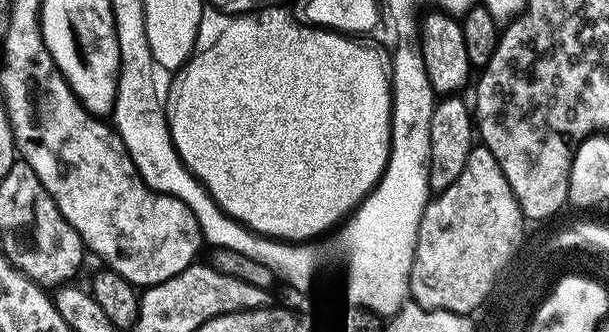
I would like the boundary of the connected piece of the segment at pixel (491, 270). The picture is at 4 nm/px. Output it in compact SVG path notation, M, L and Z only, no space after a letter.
M482 145L473 146L470 157L466 159L466 169L454 181L454 185L439 192L429 202L424 210L424 217L420 222L420 240L416 242L415 271L422 271L424 277L428 269L432 267L432 287L436 289L436 283L450 283L450 291L466 291L476 295L474 302L483 299L485 292L492 287L492 279L496 279L496 271L504 267L504 259L512 255L512 247L520 243L520 223L524 220L524 214L516 197L514 189L510 187L510 181L506 179L506 173L502 171L502 165Z

